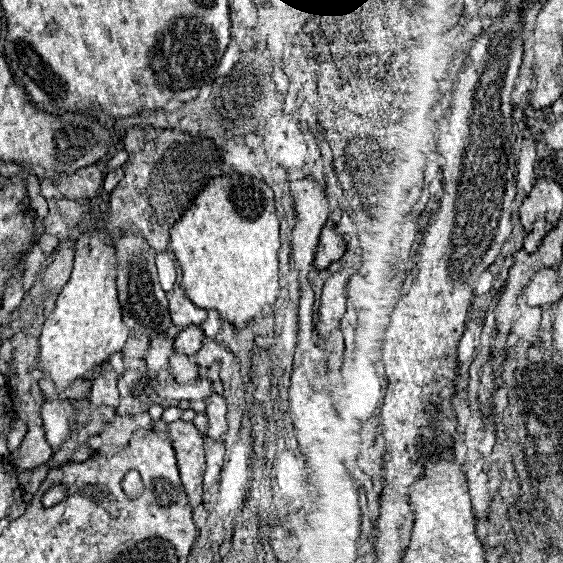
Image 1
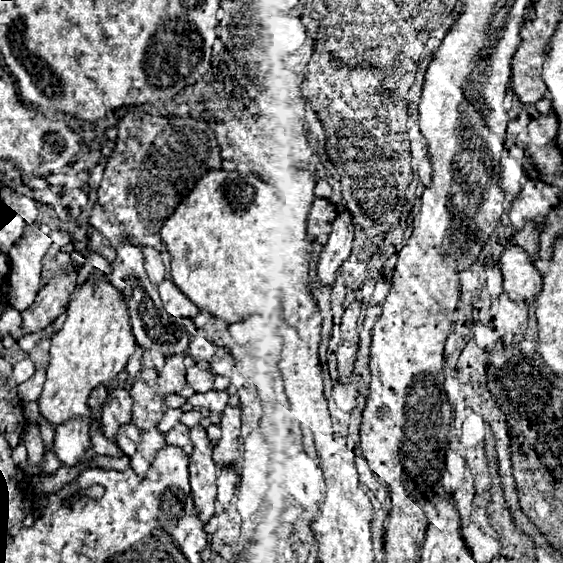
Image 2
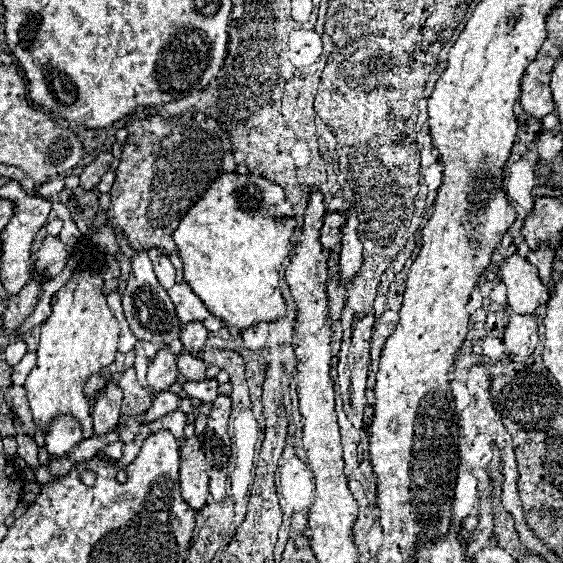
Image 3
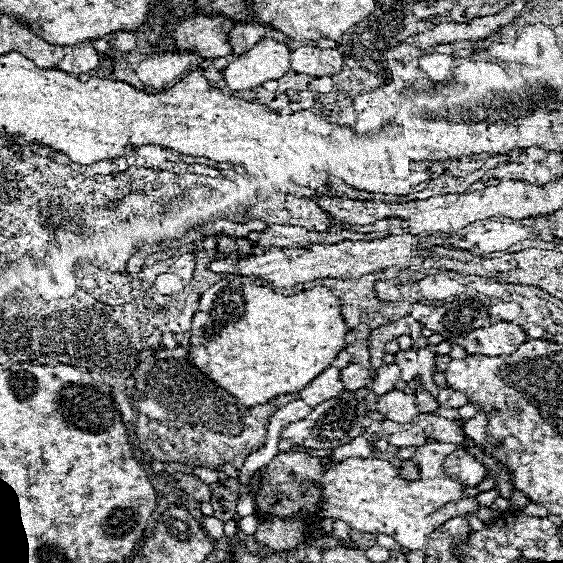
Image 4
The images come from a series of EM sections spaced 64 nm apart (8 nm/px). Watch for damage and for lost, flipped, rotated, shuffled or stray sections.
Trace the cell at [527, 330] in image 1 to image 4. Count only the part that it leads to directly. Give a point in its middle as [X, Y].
[311, 60]

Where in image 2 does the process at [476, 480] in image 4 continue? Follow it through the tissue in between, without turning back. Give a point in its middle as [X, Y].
[72, 439]

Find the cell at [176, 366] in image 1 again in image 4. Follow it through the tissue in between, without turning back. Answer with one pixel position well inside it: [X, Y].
[385, 376]

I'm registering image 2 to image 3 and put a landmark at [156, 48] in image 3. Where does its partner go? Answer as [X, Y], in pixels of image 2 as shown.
[146, 46]

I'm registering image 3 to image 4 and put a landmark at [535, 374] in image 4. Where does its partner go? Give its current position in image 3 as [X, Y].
[156, 519]

